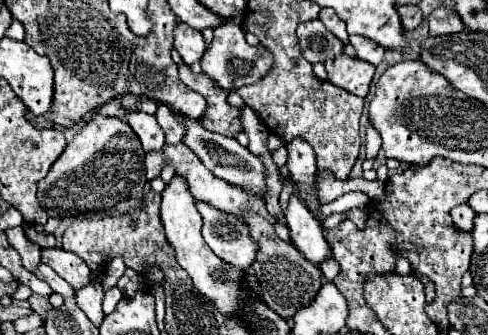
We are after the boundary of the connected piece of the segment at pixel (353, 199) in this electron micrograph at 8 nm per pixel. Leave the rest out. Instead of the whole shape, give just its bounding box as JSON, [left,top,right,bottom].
[322,193,368,217]

